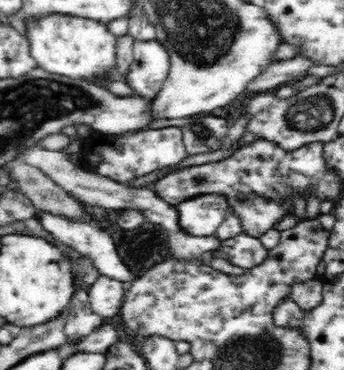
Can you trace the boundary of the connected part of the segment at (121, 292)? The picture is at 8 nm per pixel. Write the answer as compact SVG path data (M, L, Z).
M102 275L88 293L91 308L105 318L119 317L126 296L126 282Z

